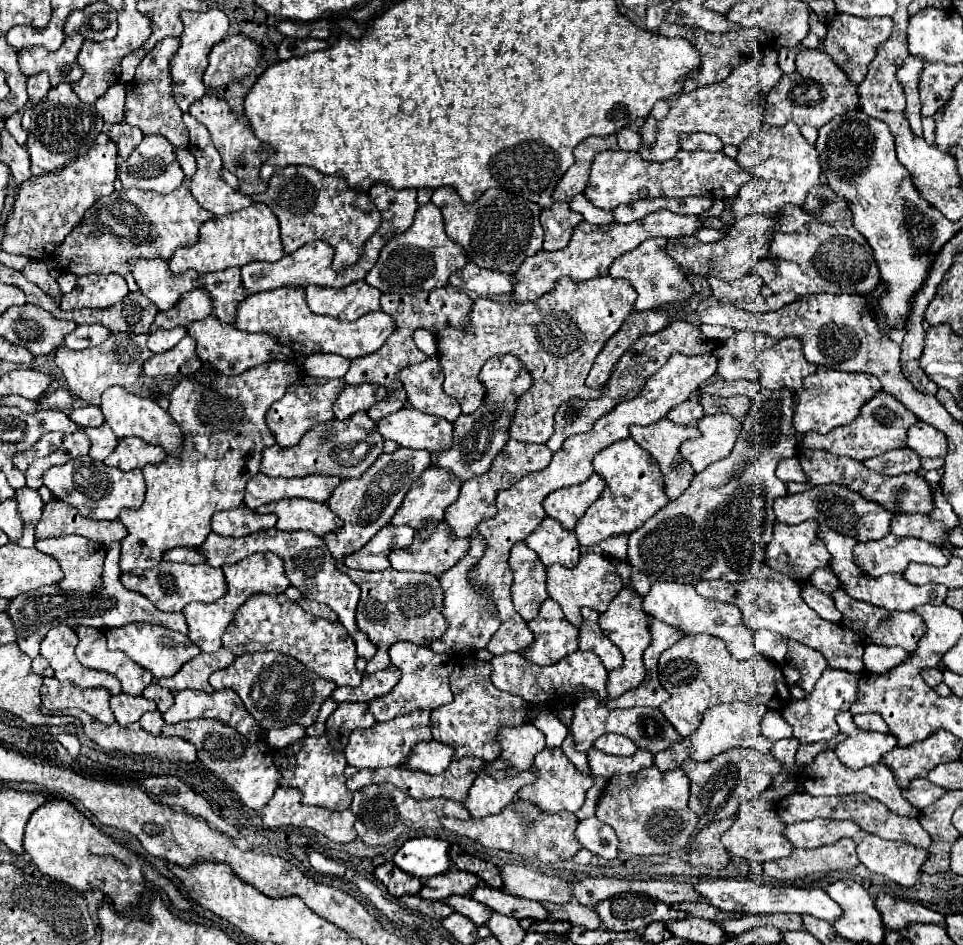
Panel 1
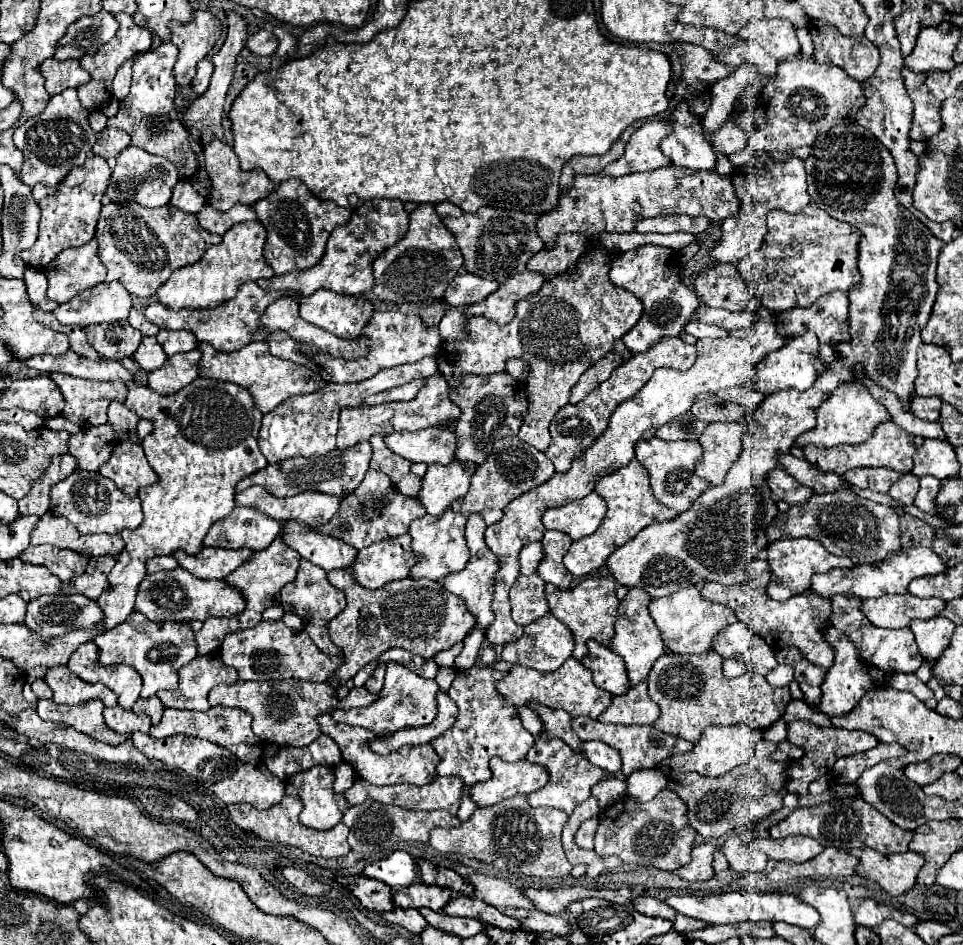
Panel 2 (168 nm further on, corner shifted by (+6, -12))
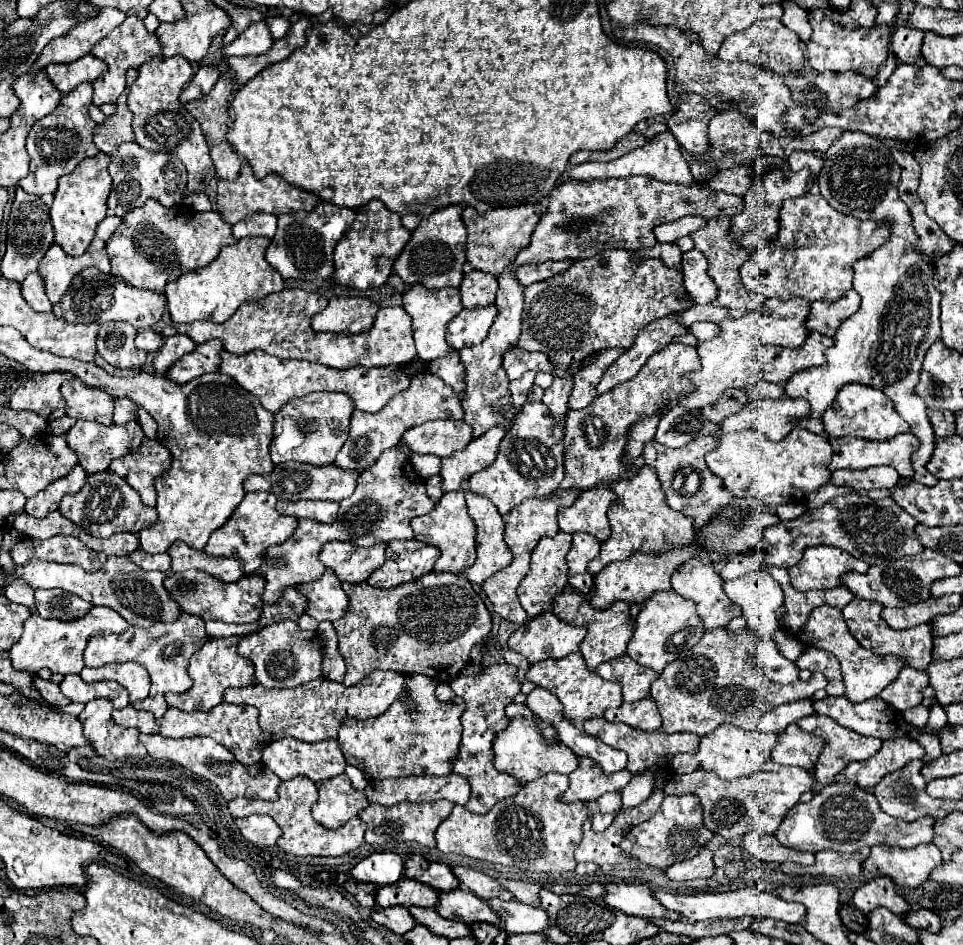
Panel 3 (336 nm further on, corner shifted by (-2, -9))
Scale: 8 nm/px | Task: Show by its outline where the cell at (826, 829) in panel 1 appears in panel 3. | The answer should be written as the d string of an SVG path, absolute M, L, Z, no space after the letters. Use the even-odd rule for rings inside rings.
M751 831L743 837L743 847L755 859L761 859L761 861L775 861L775 863L793 861L793 863L801 863L801 865L813 865L813 861L815 861L813 853L783 847L775 835L757 833L757 831Z

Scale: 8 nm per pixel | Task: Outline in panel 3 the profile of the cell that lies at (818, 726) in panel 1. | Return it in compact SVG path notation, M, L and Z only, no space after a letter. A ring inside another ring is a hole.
M817 607L805 629L799 633L797 637L801 643L815 643L819 649L825 649L829 653L833 653L839 663L841 663L841 671L843 671L843 683L845 683L845 697L853 703L861 703L865 699L871 699L875 695L881 693L883 687L887 687L899 673L899 669L903 667L901 661L897 661L897 657L889 655L889 657L877 657L875 653L869 653L865 647L861 647L857 643L857 639L849 633L849 627L845 625L845 619L841 617L839 609L833 607Z

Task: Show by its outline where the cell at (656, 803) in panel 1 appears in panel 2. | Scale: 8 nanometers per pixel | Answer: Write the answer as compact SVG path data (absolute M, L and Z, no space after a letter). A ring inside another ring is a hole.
M661 790L649 802L635 802L621 798L611 808L599 814L599 828L595 836L595 852L599 856L619 856L623 862L655 866L659 870L677 870L689 864L695 830L687 820L685 802L671 790Z

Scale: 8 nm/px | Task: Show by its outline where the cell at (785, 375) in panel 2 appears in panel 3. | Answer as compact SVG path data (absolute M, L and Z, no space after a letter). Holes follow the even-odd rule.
M811 331L807 341L801 347L785 349L785 347L761 347L759 361L763 379L771 383L787 383L789 377L797 371L819 367L825 363L825 343L831 343L829 337Z

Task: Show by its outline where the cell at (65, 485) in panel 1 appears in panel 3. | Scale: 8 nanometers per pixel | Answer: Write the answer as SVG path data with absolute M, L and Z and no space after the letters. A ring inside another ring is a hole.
M101 471L87 477L85 487L79 493L65 495L59 503L59 511L81 525L85 533L91 533L93 537L111 537L121 531L141 531L145 527L151 527L157 521L157 511L153 507L143 505L137 491L131 489L119 475L113 471Z

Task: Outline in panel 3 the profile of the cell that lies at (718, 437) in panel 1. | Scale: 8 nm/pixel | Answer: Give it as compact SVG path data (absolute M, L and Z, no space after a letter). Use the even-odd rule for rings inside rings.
M795 427L781 443L773 443L757 431L719 431L719 447L705 455L709 469L723 479L723 485L737 497L757 497L767 507L803 501L831 479L827 469L833 449L827 437Z

